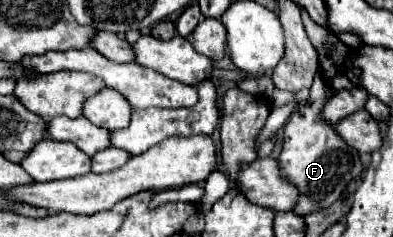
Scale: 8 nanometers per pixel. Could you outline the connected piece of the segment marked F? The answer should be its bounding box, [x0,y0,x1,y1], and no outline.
[279,74,363,216]

